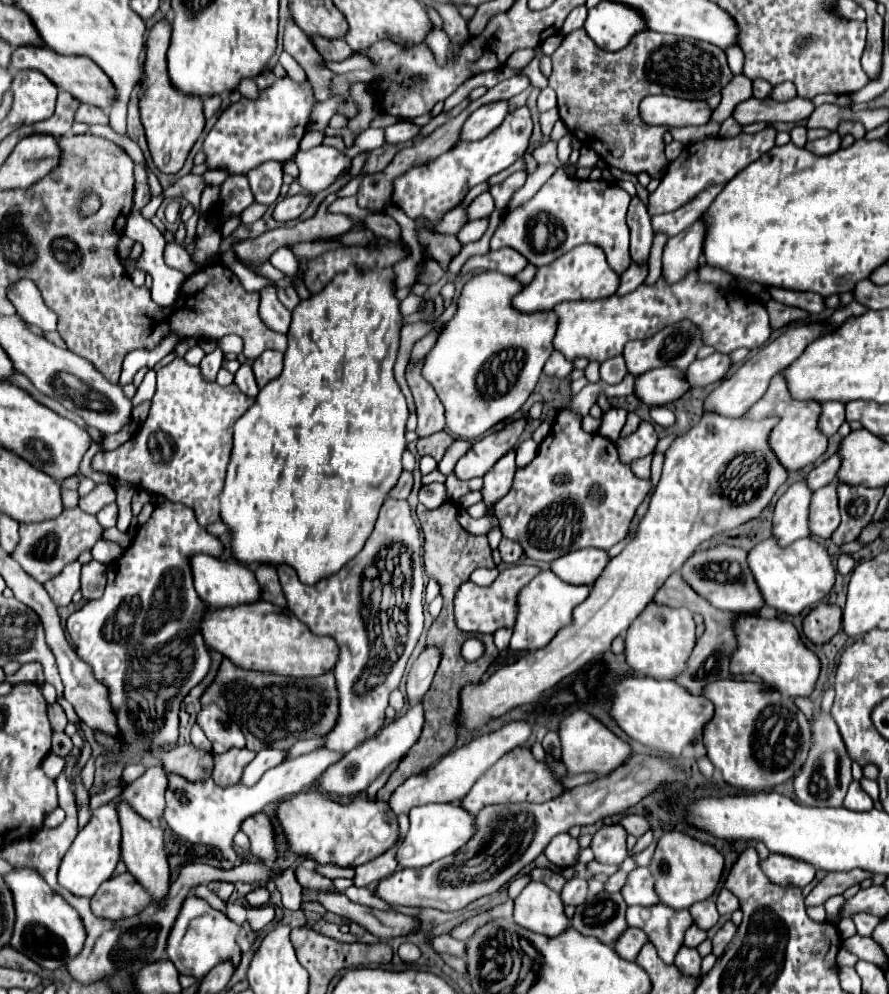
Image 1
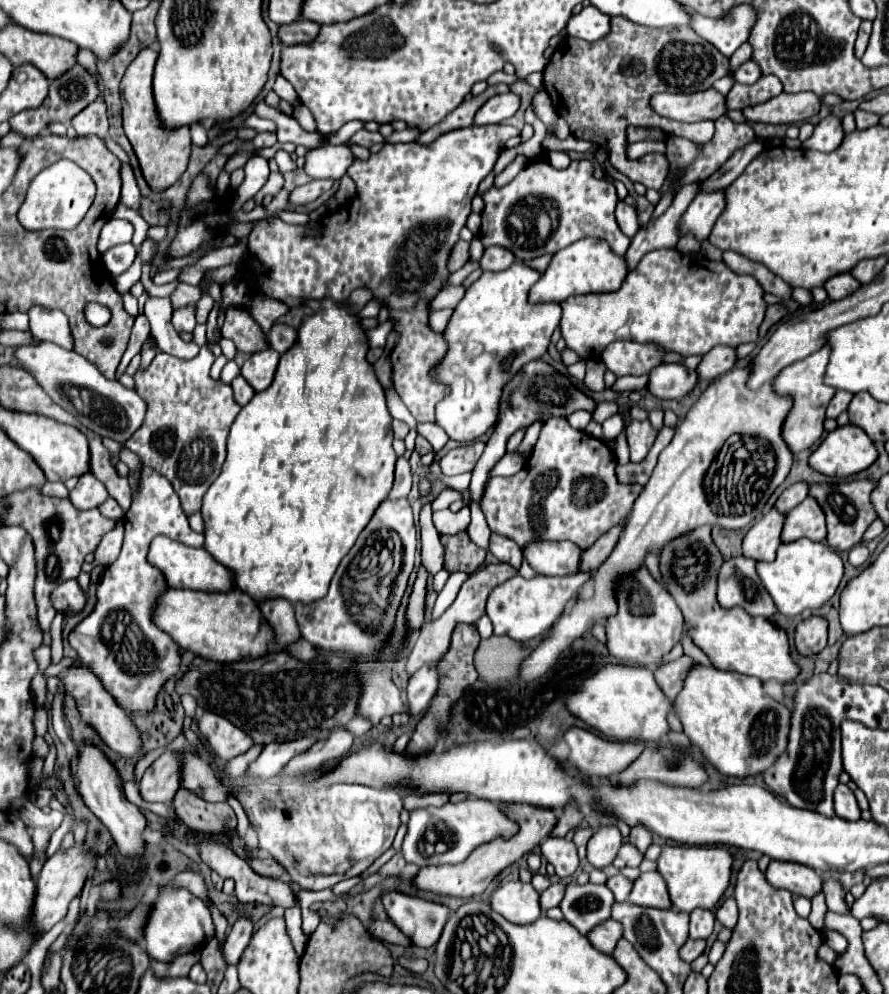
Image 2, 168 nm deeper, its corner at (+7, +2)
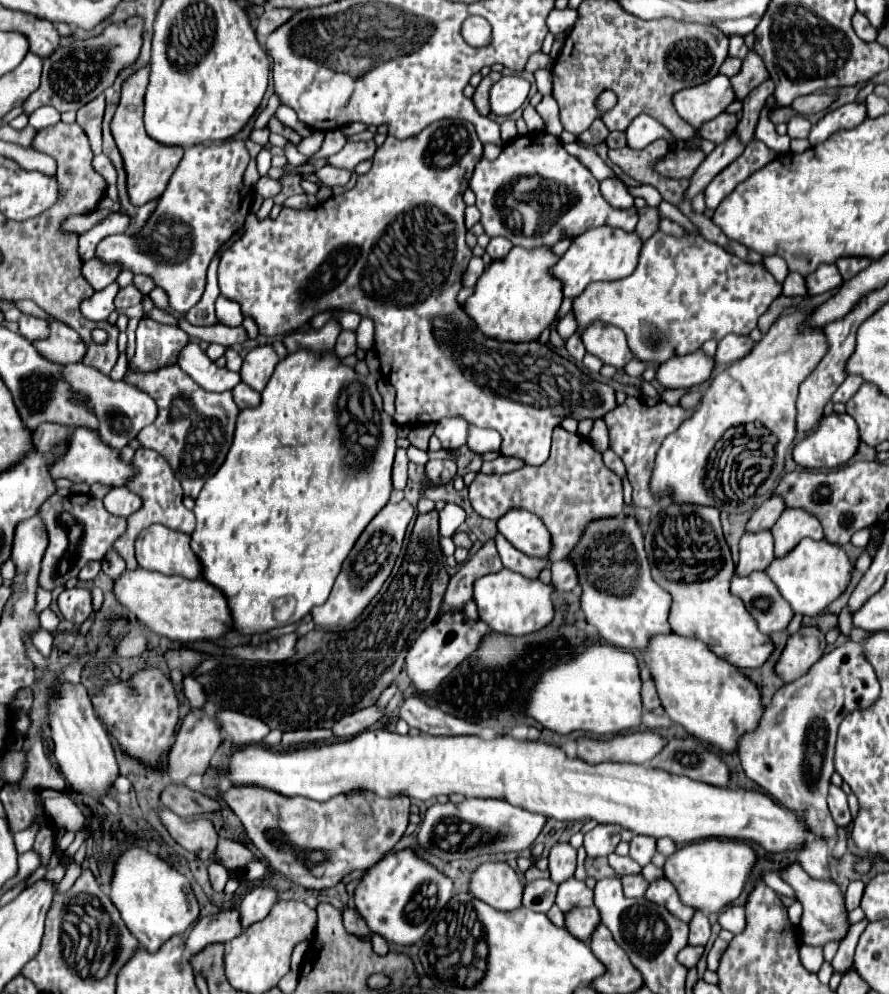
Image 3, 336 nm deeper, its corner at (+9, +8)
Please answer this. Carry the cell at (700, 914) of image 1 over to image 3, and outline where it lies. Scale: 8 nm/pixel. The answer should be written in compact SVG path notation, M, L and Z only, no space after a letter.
M697 912L693 916L693 922L689 924L691 932L689 932L689 944L691 946L705 946L709 942L709 934L711 934L711 924L705 918L703 912Z

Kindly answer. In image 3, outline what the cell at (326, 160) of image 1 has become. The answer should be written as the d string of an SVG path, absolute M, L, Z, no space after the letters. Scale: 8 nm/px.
M361 140L361 142L349 142L343 146L341 152L333 154L331 158L327 158L327 164L331 166L341 166L347 170L355 170L355 166L363 160L373 158L377 150L377 144L373 140Z

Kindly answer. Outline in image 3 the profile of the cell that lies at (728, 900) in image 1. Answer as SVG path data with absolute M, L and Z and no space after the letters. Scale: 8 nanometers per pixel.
M729 906L721 912L719 916L719 924L721 928L733 932L733 934L739 934L745 930L747 926L747 920L745 920L745 910L741 906Z

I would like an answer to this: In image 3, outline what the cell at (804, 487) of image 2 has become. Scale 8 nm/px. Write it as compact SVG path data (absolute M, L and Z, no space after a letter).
M769 498L769 500L763 502L759 508L753 510L749 522L745 524L745 532L771 530L783 510L785 510L785 504L781 502L781 498Z

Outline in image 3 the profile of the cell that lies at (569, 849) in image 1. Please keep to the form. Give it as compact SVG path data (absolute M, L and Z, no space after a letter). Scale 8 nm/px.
M555 844L549 852L549 874L555 884L573 878L577 868L577 852L571 844Z

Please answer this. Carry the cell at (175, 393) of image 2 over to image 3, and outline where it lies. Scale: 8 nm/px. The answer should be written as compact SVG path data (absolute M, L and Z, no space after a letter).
M179 366L161 368L153 374L129 372L125 380L147 392L159 406L157 422L141 430L141 434L137 436L141 446L159 452L179 478L185 496L195 500L205 480L219 470L231 448L235 420L239 416L239 408L233 402L231 392L207 392L197 382L193 382Z

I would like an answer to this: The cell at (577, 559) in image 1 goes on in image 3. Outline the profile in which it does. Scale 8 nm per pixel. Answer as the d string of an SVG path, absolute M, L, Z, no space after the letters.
M511 508L497 520L497 530L523 554L537 558L549 556L551 550L549 532L545 530L541 518L537 518L533 512Z

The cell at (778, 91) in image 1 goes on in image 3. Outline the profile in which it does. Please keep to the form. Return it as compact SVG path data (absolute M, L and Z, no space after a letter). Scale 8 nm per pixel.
M749 50L749 54L743 60L743 66L741 66L739 74L735 74L731 78L737 100L743 100L749 94L749 90L759 86L765 78L769 78L769 72L765 70L765 64L761 62L761 56L755 50Z

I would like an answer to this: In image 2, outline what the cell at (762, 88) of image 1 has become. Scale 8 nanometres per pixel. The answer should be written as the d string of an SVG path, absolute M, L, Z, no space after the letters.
M751 60L749 62L745 62L743 66L739 66L739 70L735 72L735 82L739 82L739 84L755 84L757 80L761 78L761 72L759 72L759 68L755 68L755 64L751 64Z

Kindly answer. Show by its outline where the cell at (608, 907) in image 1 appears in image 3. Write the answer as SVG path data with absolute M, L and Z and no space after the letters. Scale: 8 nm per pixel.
M571 878L569 882L563 882L557 890L557 900L561 912L571 910L575 906L593 906L593 890L585 886L585 882Z

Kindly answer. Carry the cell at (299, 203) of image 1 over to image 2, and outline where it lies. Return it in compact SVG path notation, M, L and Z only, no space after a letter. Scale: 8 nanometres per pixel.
M311 180L309 184L299 186L299 188L295 188L295 190L289 194L289 204L293 204L293 206L309 204L309 202L317 200L321 194L329 192L331 186L333 186L331 180Z

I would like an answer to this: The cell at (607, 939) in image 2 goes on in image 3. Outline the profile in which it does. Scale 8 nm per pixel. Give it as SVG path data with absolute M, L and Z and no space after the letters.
M573 908L569 912L565 912L565 928L579 938L581 942L589 942L593 930L597 928L597 924L601 922L601 918L597 918L597 908Z

